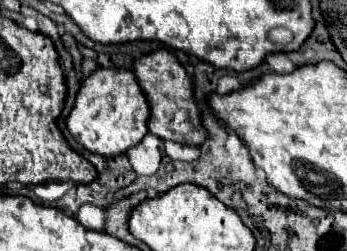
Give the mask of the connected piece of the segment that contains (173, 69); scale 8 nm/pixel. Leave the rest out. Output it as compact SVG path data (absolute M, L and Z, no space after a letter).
M160 48L160 50L154 50L138 60L134 60L132 64L132 70L136 74L136 80L140 84L140 88L144 90L146 94L146 100L150 104L150 120L148 120L148 130L162 138L162 140L174 140L178 144L186 144L186 146L200 146L204 140L206 140L206 130L204 132L176 132L174 130L174 116L178 110L184 110L188 114L188 126L192 128L200 128L200 112L194 104L194 98L192 98L192 84L190 84L190 76L186 74L186 70L182 68L182 64L176 60L176 56L172 56L168 50Z

